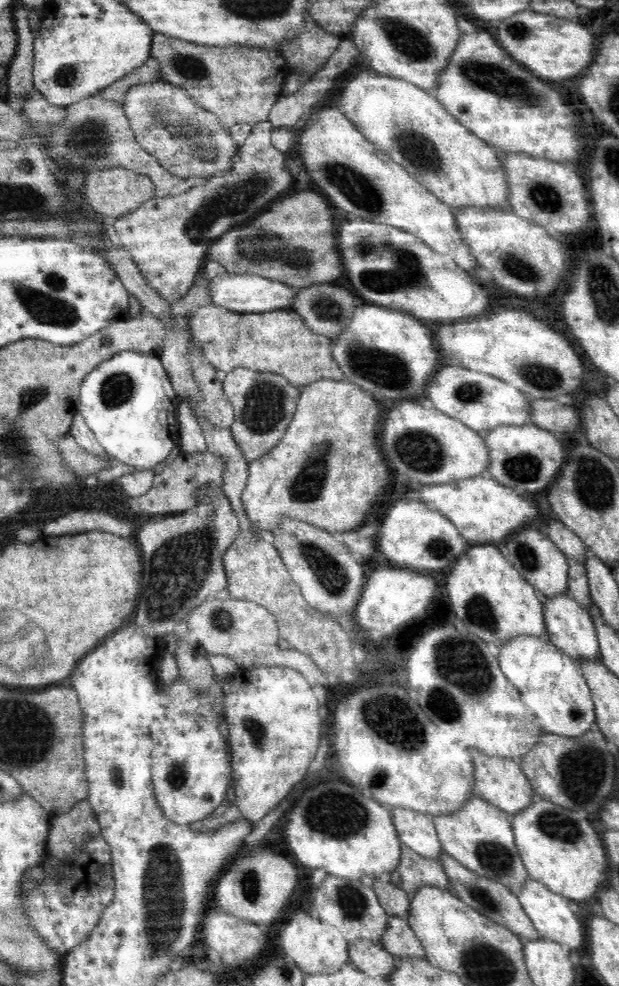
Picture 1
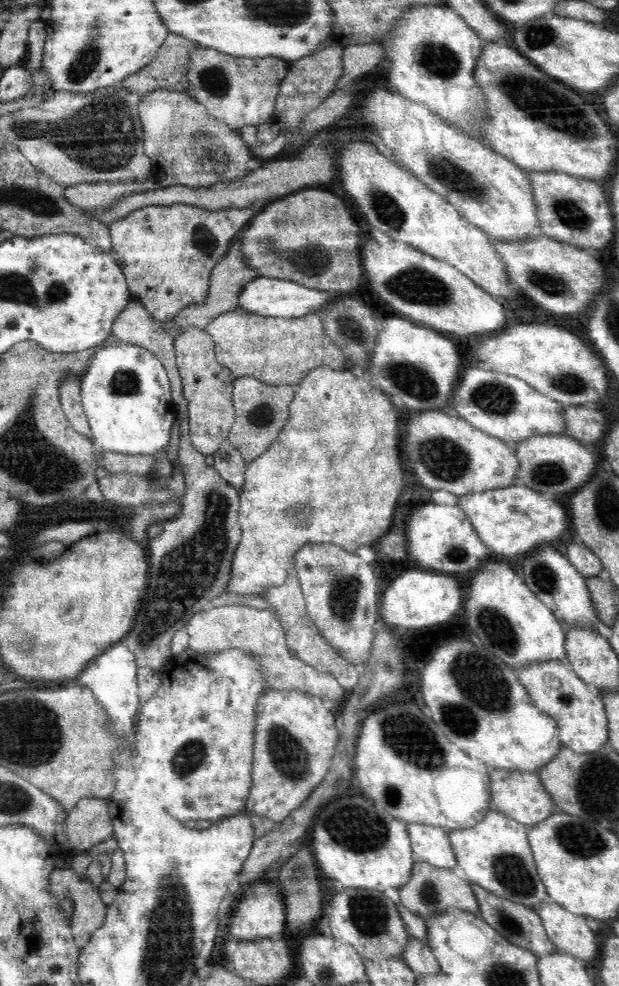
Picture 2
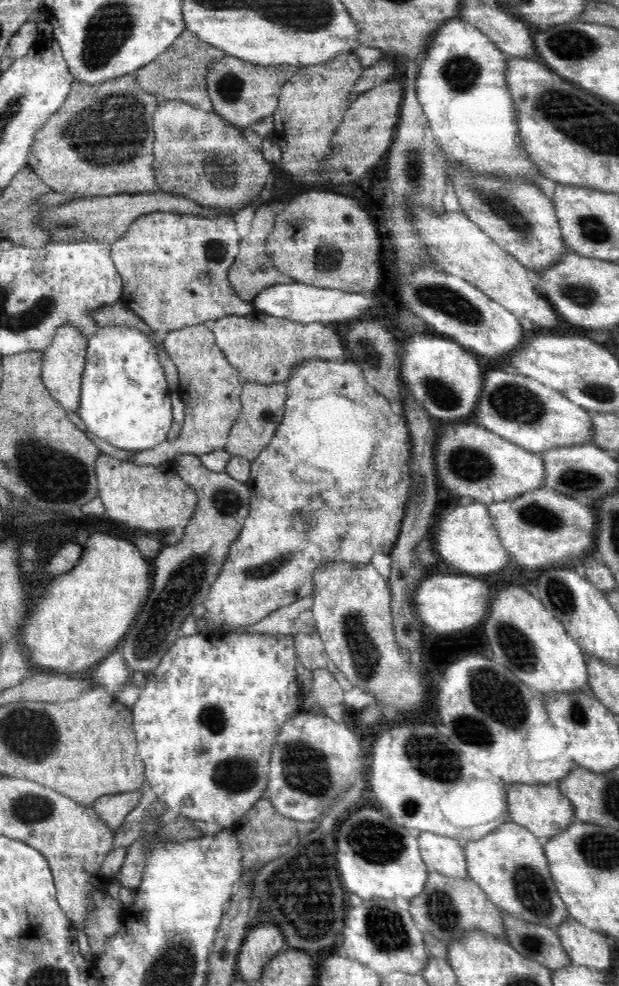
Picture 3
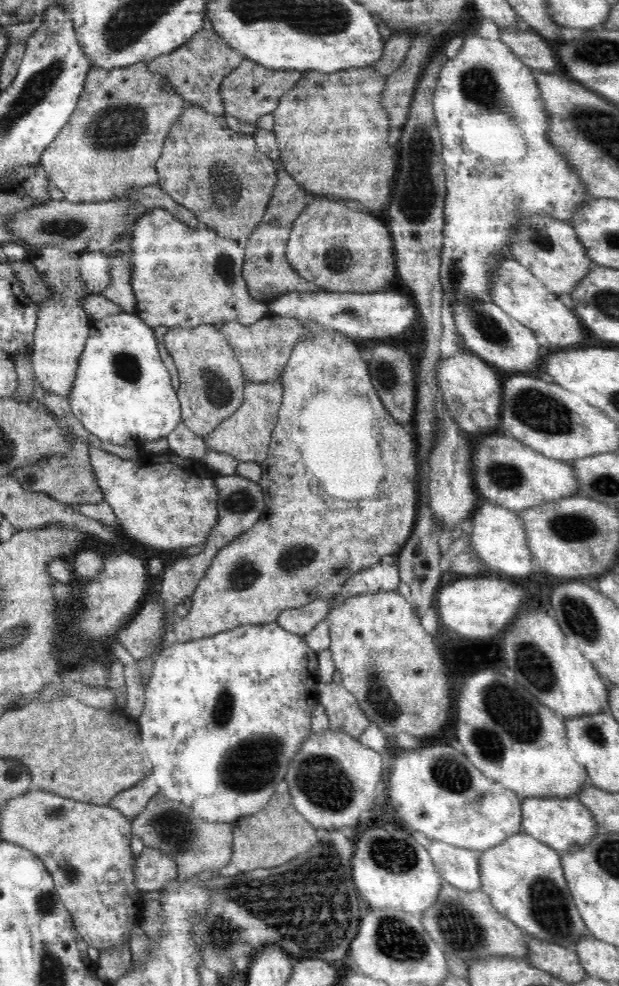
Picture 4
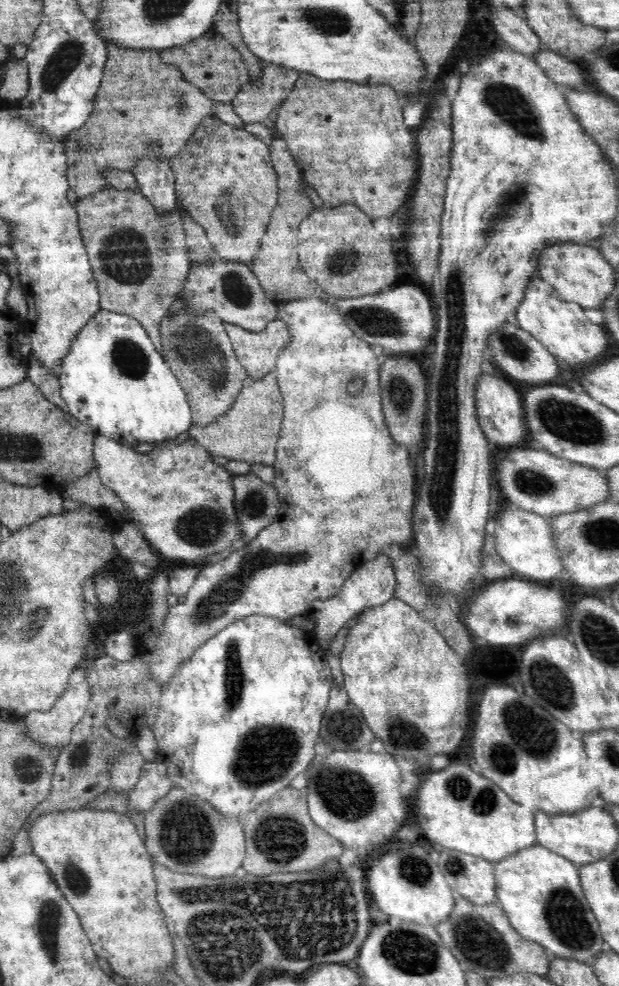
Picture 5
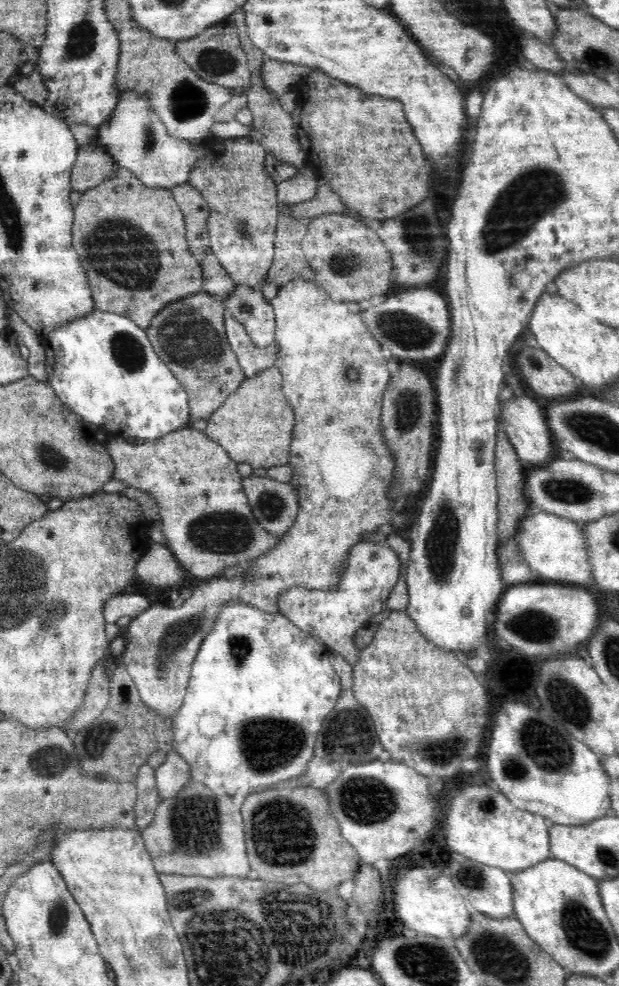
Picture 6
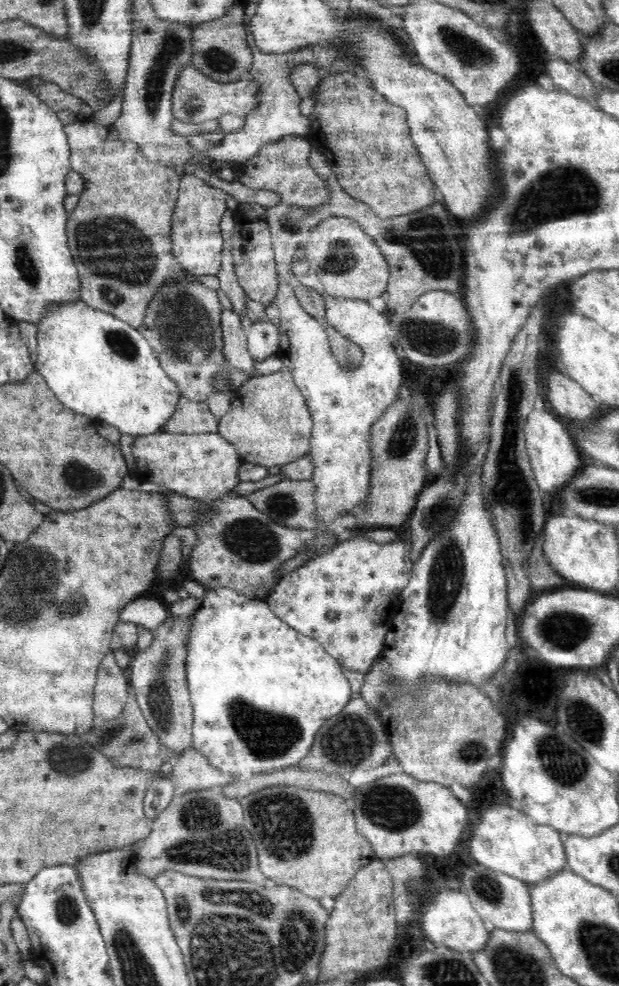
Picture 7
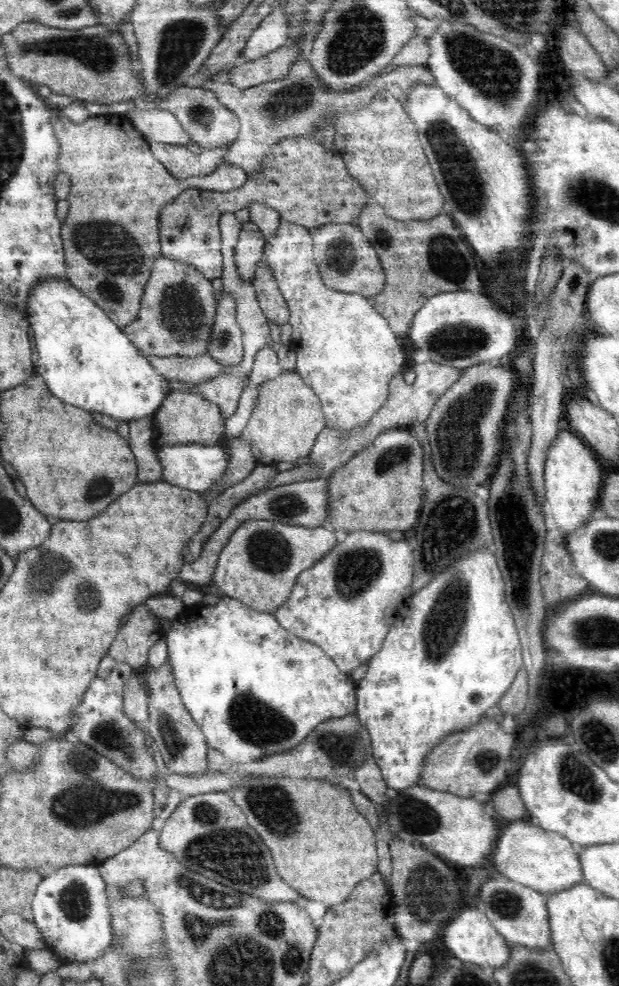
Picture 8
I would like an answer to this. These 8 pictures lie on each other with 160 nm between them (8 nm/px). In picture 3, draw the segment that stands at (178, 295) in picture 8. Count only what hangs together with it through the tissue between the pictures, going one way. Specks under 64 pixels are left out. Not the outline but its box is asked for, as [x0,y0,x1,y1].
[128,323,243,465]

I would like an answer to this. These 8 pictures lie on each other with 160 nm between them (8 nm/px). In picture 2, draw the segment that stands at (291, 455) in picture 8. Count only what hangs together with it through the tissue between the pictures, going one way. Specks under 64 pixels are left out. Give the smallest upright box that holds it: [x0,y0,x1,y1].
[229,376,296,463]

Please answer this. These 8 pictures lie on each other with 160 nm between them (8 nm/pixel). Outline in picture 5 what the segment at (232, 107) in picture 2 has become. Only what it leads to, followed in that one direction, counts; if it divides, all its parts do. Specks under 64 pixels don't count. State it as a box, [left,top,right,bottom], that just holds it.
[231,63,300,123]

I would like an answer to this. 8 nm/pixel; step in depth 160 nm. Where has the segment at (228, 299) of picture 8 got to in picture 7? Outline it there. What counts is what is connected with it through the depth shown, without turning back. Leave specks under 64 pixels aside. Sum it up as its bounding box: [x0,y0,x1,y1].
[221,309,256,373]

